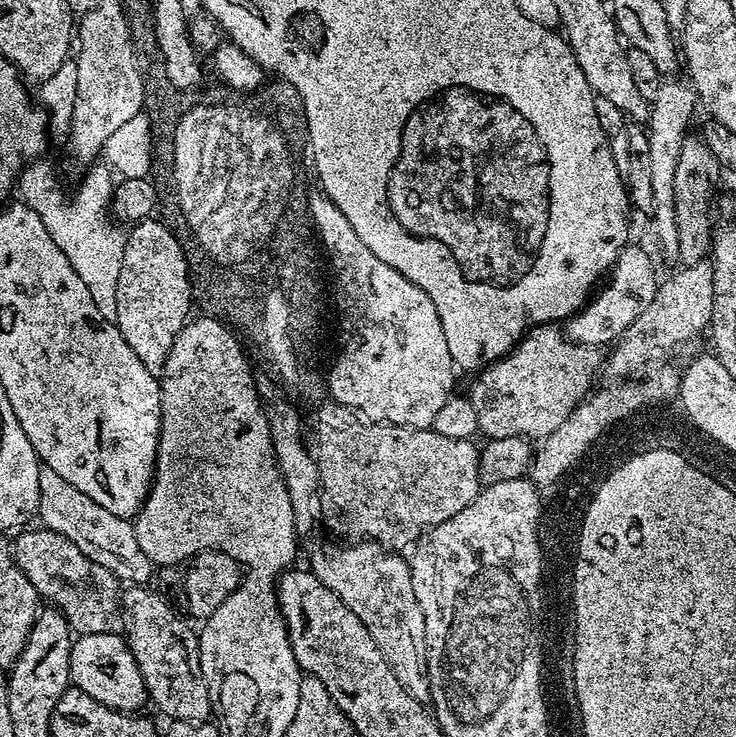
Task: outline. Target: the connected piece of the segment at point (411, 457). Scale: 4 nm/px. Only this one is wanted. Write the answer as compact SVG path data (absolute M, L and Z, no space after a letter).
M328 398L325 401L325 404L320 404L316 408L316 448L314 444L314 455L320 475L320 509L323 519L325 521L328 519L330 527L337 528L340 532L349 532L352 535L349 537L352 538L367 538L369 541L381 544L382 547L389 550L404 550L415 544L427 529L446 522L446 518L454 518L454 514L458 514L458 510L466 510L466 506L470 506L474 502L476 497L474 478L464 478L464 474L472 474L472 460L478 455L478 452L470 452L470 462L468 462L468 458L466 458L468 450L464 446L464 440L448 438L433 431L431 427L409 428L407 424L369 422L357 415L353 409L347 408L337 400Z

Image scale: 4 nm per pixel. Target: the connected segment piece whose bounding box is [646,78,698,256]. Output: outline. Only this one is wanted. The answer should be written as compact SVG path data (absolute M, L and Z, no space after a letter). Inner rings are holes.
M676 78L661 79L658 92L650 102L649 115L646 121L647 142L650 143L650 183L654 190L654 206L650 213L650 219L652 219L653 226L656 227L656 236L660 239L660 248L668 256L677 255L681 251L678 246L678 226L676 225L676 211L674 210L674 170L677 166L678 154L681 153L682 142L688 135L688 124L692 118L694 108L698 106L695 89L685 81L682 81L682 83L672 79Z

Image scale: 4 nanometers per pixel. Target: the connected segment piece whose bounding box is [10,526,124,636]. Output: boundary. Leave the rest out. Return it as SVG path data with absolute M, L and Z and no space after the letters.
M43 526L35 527L17 531L16 540L14 536L10 547L18 570L30 578L30 586L34 586L41 601L63 614L76 636L119 633L124 626L124 613L120 607L121 581L110 574L106 566L90 562L70 538Z

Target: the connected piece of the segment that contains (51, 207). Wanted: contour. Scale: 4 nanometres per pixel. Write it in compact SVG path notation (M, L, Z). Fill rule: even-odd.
M44 158L37 159L19 173L19 199L36 210L38 218L42 218L42 226L50 230L50 238L58 242L62 254L66 254L70 266L74 266L74 271L78 273L78 278L86 282L86 290L90 290L90 298L94 298L94 306L98 306L100 311L99 316L104 320L115 321L118 274L122 270L126 236L112 225L110 205L114 200L113 173L104 166L89 167L83 173L84 181L77 186L72 201L64 204L63 194L56 189L56 176L46 161Z

